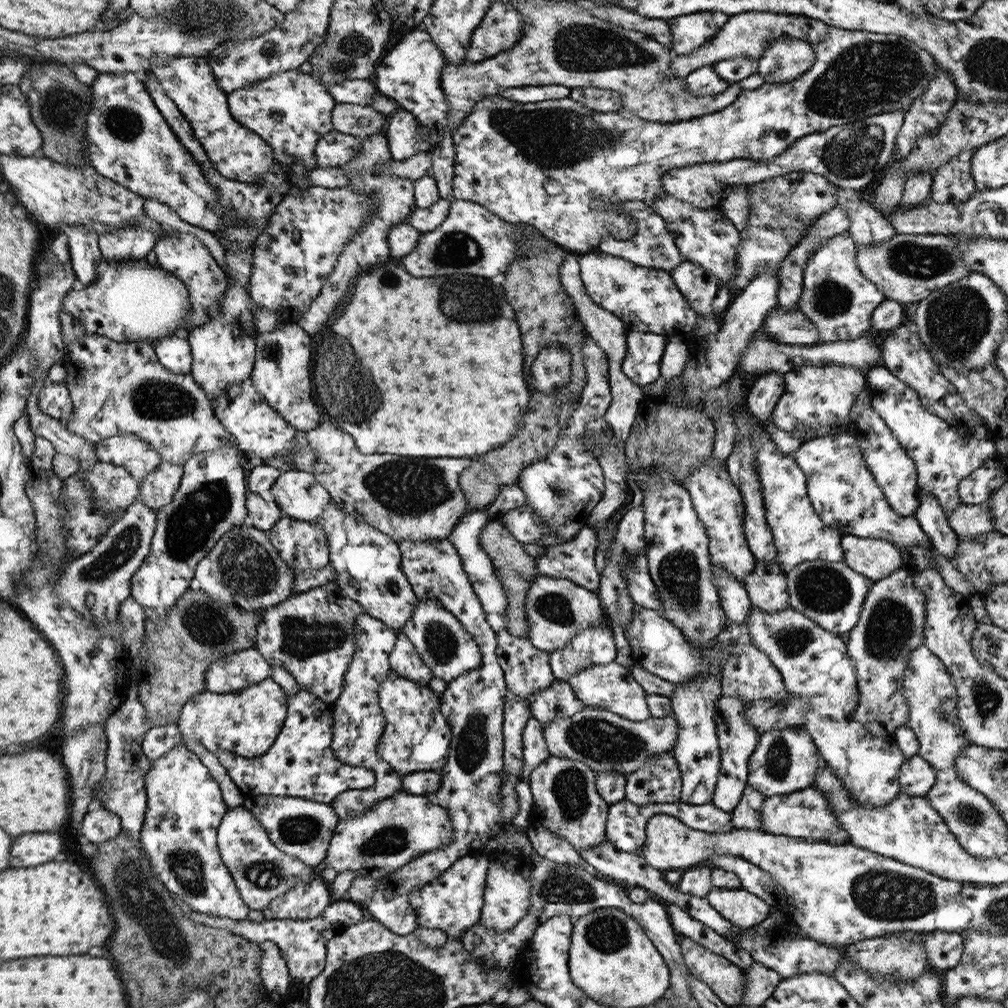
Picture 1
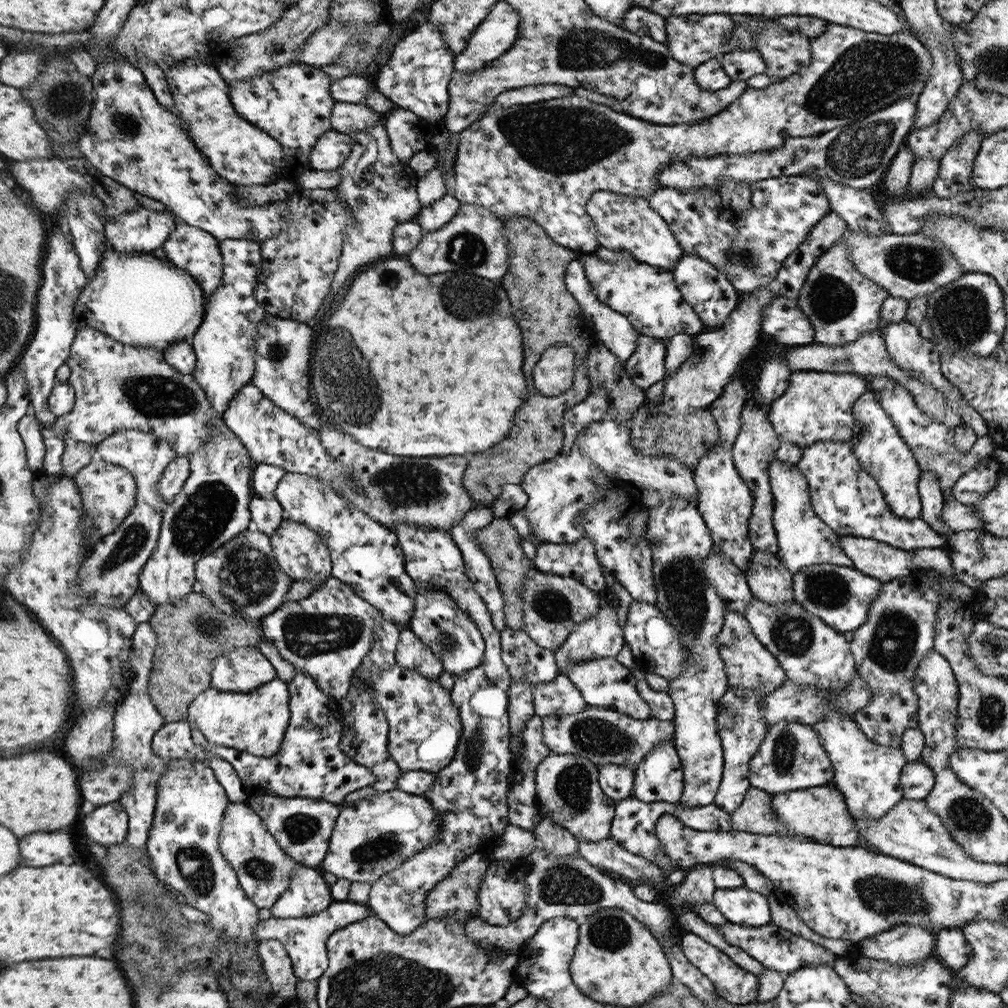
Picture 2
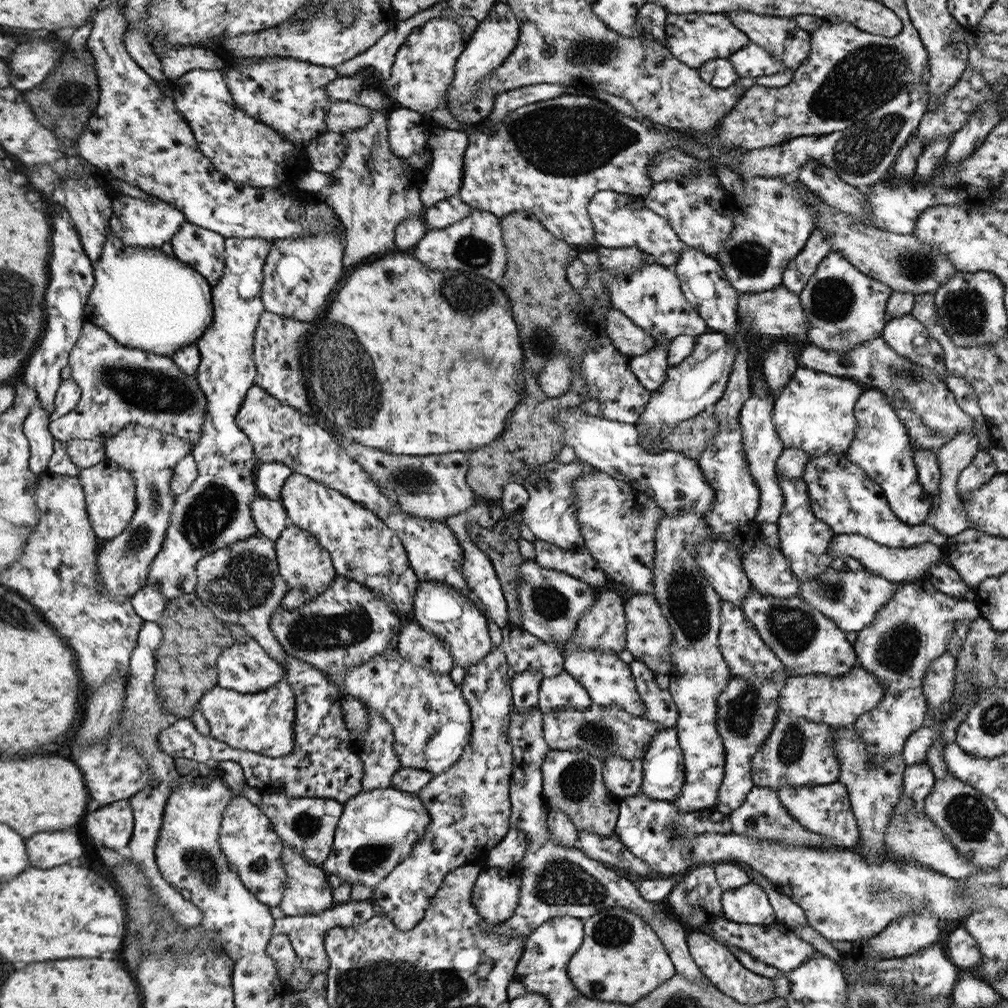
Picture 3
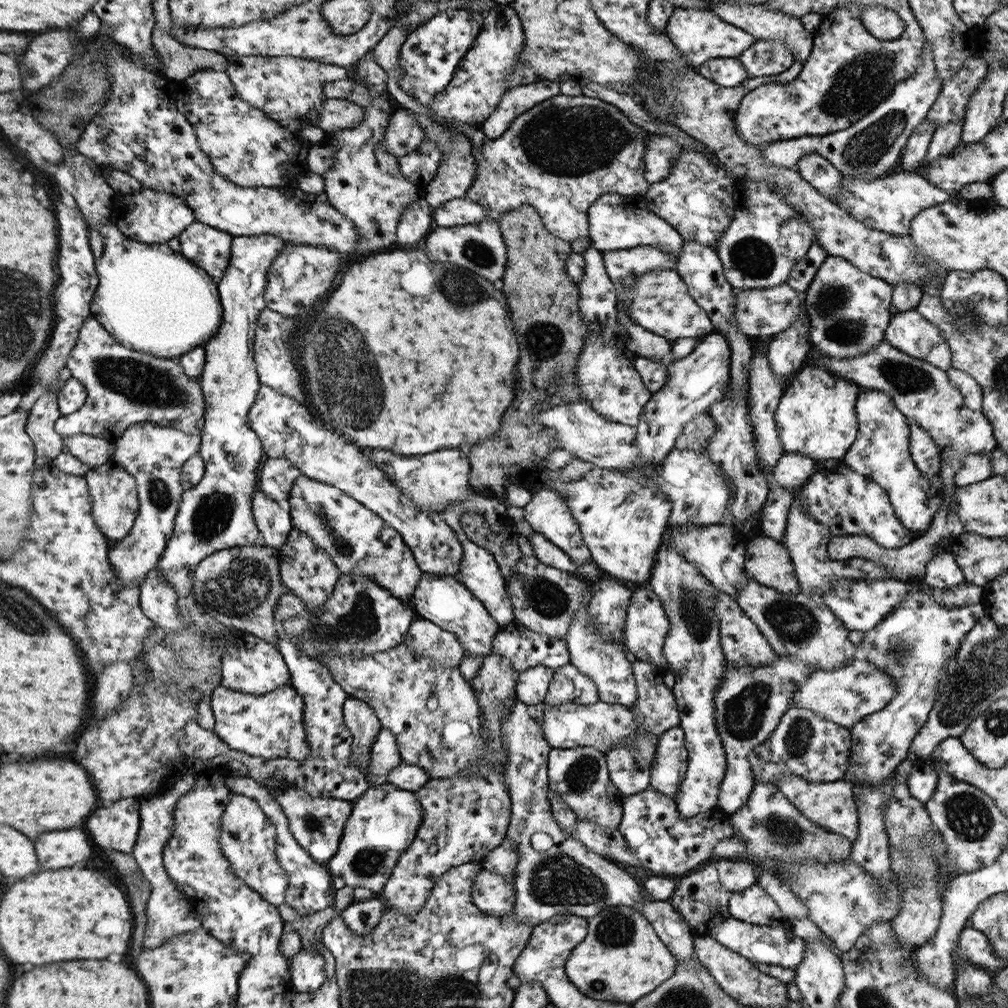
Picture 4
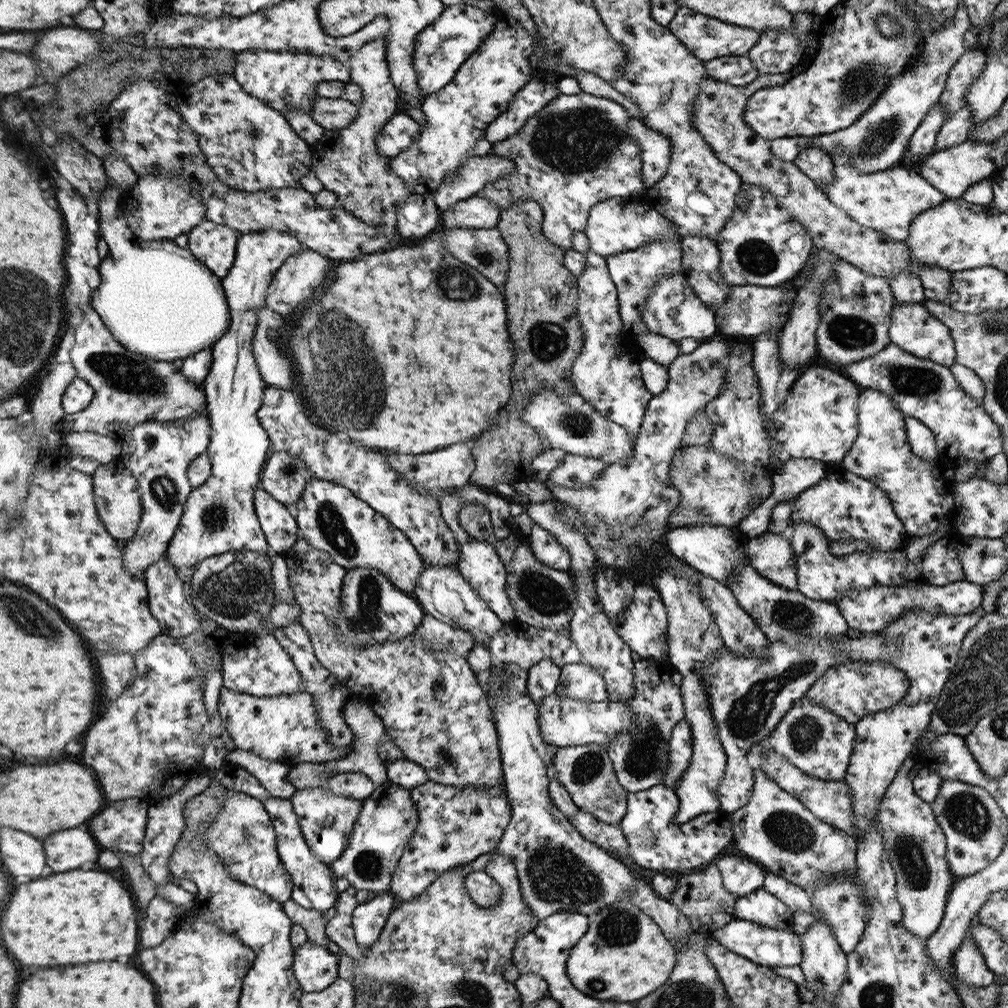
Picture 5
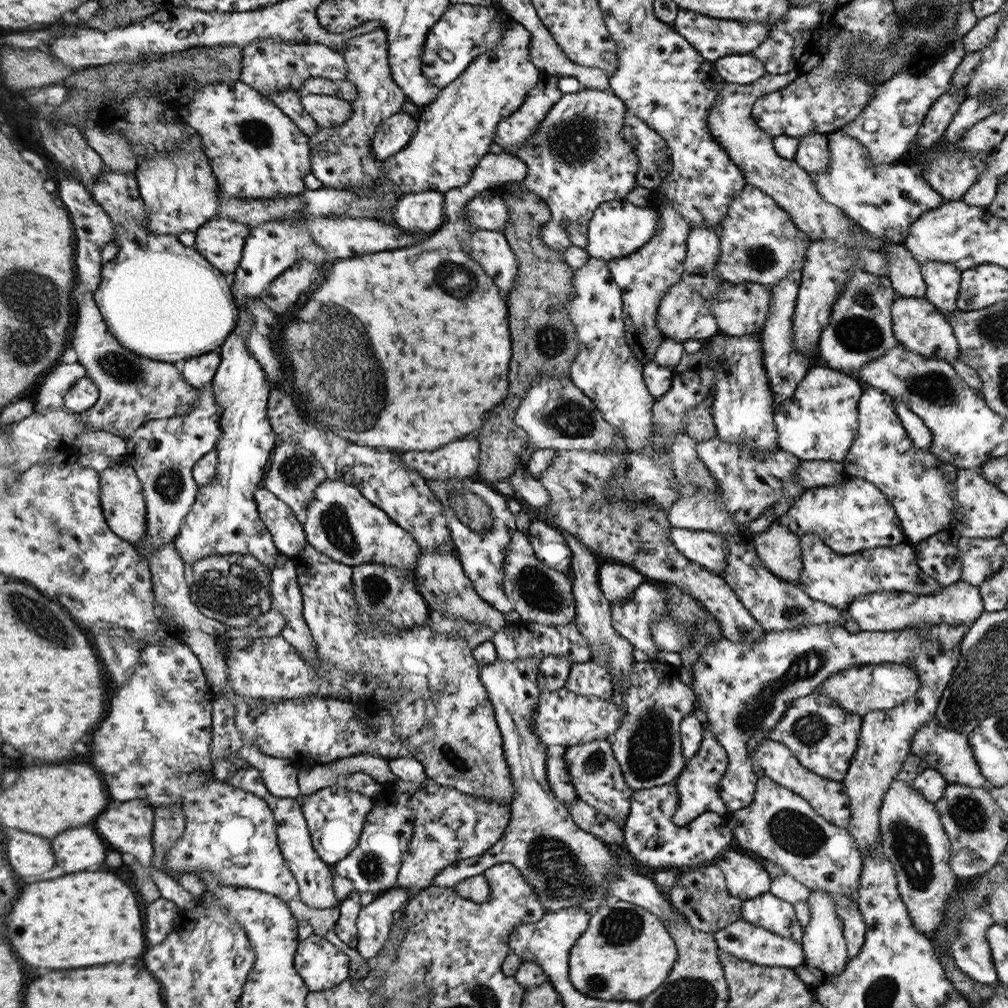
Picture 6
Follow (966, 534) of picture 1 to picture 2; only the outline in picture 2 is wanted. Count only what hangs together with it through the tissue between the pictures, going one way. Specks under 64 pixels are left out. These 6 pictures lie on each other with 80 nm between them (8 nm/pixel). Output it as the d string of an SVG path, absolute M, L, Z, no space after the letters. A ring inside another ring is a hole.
M954 498L945 501L941 517L945 525L955 533L964 530L982 530L985 525L971 504L962 504Z

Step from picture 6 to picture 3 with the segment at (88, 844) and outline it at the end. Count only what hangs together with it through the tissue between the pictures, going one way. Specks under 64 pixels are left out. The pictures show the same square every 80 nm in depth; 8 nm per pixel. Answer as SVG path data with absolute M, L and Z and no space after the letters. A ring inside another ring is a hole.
M42 832L28 840L32 866L38 868L52 868L68 862L76 866L85 858L82 846L76 832Z

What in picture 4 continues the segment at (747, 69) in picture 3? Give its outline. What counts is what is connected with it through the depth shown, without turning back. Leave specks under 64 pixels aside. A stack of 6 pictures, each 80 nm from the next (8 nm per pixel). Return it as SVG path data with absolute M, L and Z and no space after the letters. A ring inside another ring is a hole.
M757 40L752 47L738 55L737 59L748 69L750 77L776 76L794 63L787 44L771 40Z

